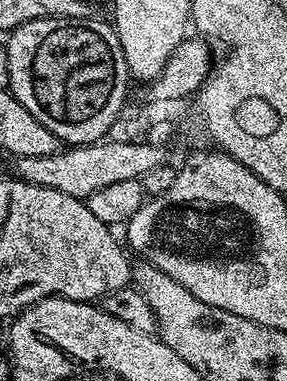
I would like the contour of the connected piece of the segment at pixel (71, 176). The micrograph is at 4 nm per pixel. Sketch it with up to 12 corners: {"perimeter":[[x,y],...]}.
{"perimeter":[[126,139],[16,158],[16,176],[88,199],[141,179],[162,150]]}

